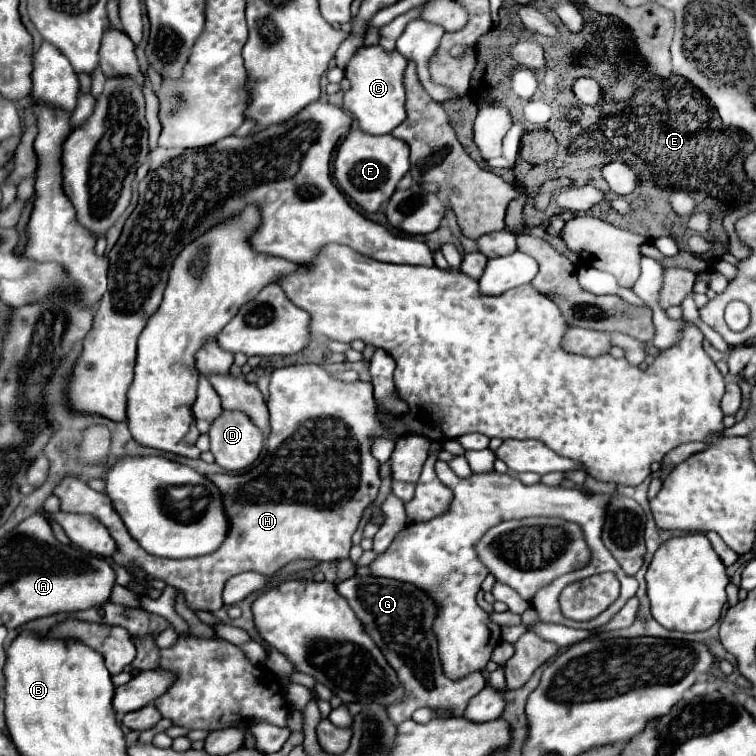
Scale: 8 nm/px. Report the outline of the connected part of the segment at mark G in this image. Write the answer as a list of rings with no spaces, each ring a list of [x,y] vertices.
[[[357,574],[339,582],[337,592],[349,602],[351,610],[359,616],[365,632],[369,632],[373,642],[381,648],[383,656],[397,672],[405,688],[405,700],[387,708],[387,714],[395,724],[409,720],[411,714],[423,706],[431,710],[451,710],[455,716],[463,716],[469,700],[485,688],[485,678],[481,676],[481,672],[473,672],[463,680],[455,682],[443,674],[437,656],[437,638],[431,630],[437,608],[427,594],[423,594],[411,584]]]

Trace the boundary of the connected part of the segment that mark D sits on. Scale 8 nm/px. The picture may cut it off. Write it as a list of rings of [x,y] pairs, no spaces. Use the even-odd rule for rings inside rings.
[[[223,410],[221,416],[213,420],[209,438],[215,462],[227,472],[249,468],[263,448],[263,432],[251,424],[243,412]]]

